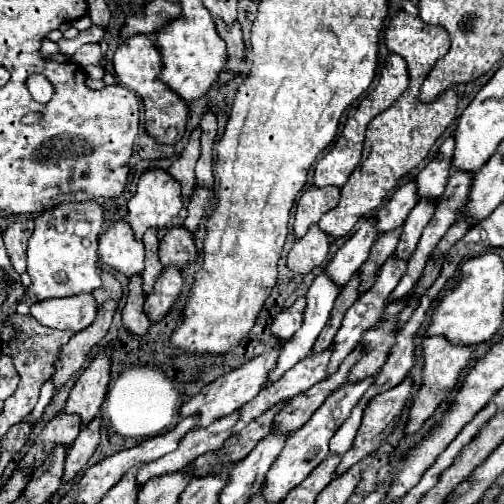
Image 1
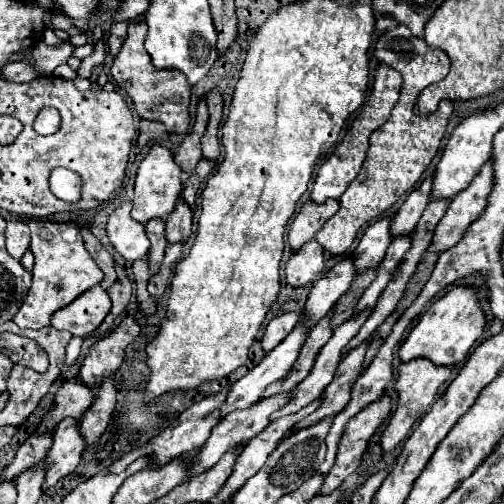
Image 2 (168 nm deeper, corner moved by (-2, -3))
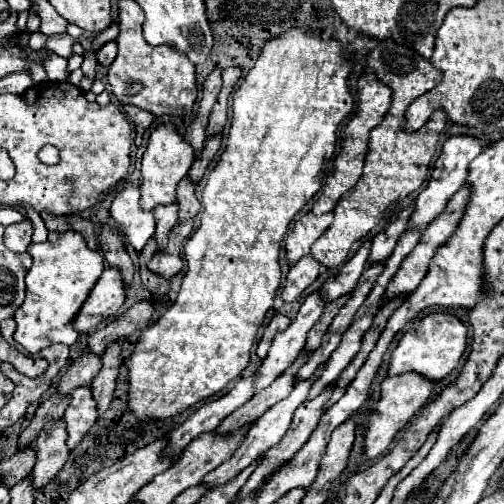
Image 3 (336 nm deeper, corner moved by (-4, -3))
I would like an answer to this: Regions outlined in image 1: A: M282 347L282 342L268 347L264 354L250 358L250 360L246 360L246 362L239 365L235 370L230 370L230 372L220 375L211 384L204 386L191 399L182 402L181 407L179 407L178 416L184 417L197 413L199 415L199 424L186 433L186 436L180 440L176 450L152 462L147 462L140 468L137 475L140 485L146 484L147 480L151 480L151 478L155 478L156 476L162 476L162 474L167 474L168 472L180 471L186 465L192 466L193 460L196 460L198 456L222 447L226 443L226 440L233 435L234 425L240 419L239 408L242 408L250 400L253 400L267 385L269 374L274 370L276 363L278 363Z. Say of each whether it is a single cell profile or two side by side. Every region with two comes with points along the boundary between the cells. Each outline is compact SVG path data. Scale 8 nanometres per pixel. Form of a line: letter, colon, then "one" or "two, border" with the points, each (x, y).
A: two, border (238, 411), (235, 410), (222, 415), (214, 419), (207, 426), (197, 425)

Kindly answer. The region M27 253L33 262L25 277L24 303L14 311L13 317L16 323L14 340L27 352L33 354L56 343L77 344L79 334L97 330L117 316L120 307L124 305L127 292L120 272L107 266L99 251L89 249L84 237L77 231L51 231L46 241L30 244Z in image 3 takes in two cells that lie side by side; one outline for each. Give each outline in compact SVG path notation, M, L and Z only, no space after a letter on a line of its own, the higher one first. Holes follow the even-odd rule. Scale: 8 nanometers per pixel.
M74 230L56 232L51 231L47 240L41 243L30 244L27 253L33 260L30 270L26 274L24 303L14 311L16 331L14 340L29 353L36 353L56 343L67 345L77 344L79 334L73 328L73 320L86 302L88 294L105 270L105 259L99 251L89 249L84 237Z
M105 266L93 290L88 294L81 310L73 320L73 328L78 334L93 332L106 321L117 316L126 301L124 282L117 269Z

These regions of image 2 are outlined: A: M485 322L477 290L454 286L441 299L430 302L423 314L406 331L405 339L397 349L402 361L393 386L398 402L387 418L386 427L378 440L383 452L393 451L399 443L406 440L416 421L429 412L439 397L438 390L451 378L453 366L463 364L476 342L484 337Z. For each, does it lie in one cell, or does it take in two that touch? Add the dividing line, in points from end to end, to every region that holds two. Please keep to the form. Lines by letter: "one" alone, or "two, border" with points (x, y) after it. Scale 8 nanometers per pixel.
A: two, border (402, 364), (414, 358), (425, 357), (437, 365), (448, 366), (451, 369)

